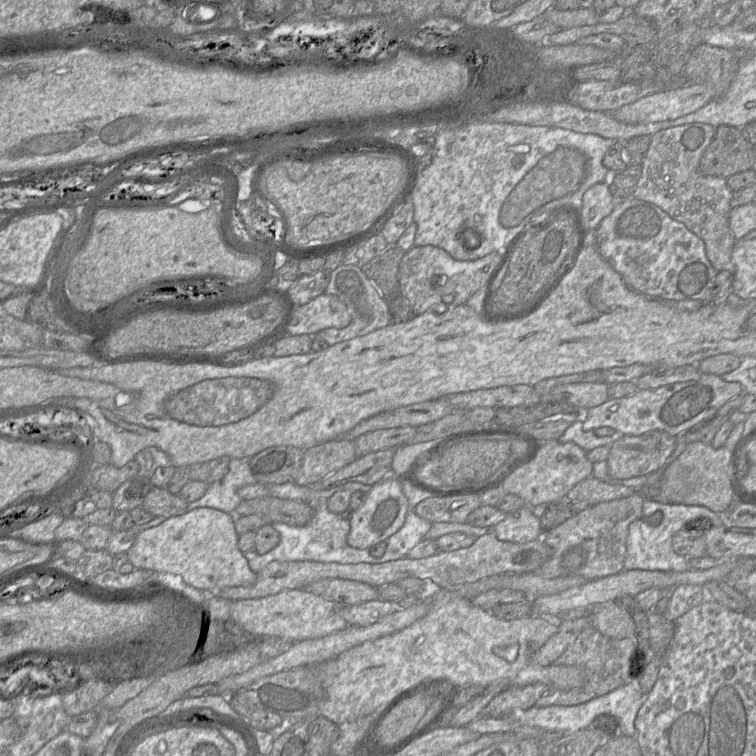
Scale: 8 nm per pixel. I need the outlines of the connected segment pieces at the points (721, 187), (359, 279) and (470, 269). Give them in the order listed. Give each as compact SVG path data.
M691 123L653 134L633 197L658 206L672 219L683 223L704 241L706 256L712 266L717 271L726 270L733 274L735 265L731 255L737 242L729 226L733 192L726 178L704 175L699 170L701 157L715 130L709 124Z
M341 264L330 274L330 280L325 290L326 294L334 295L343 301L352 317L350 324L344 328L326 328L318 332L329 345L364 336L391 323L388 302L371 284L360 265Z
M413 246L406 251L398 270L400 294L407 300L415 315L433 310L434 305L446 303L449 307L465 304L488 280L500 265L503 254L492 252L472 261L456 260L445 250L433 246Z

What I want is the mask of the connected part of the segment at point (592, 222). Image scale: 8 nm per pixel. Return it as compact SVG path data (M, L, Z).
M605 182L591 186L582 199L581 224L587 233L593 233L600 222L609 215L616 205L616 199Z

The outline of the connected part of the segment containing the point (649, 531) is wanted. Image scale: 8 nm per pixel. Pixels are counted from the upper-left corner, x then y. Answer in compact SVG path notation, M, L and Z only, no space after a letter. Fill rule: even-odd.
M645 498L642 506L642 516L629 525L626 557L624 569L626 570L659 570L684 572L690 569L689 559L677 554L672 546L673 535L684 527L692 529L708 529L710 526L723 526L719 513L715 513L704 506L661 503L651 498Z

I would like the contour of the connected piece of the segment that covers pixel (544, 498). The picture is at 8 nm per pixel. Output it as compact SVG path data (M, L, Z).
M541 441L535 459L512 472L501 486L505 493L523 498L527 506L563 501L578 482L592 476L593 463L587 454L588 452L574 442Z

